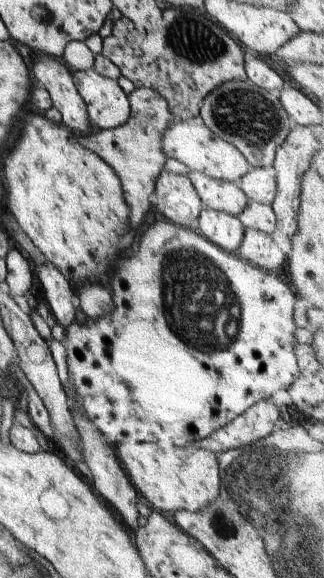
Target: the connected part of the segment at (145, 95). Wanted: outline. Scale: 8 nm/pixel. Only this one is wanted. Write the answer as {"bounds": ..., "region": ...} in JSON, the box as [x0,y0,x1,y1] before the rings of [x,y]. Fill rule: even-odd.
{"bounds":[78,87,174,247],"region":[[[138,87],[127,96],[131,108],[130,119],[127,123],[116,128],[98,130],[95,128],[88,135],[79,135],[78,143],[96,155],[116,173],[122,190],[124,200],[130,209],[130,227],[132,232],[122,237],[123,245],[128,247],[135,237],[134,233],[153,204],[155,181],[164,170],[164,164],[168,159],[161,146],[161,138],[164,132],[174,123],[171,107],[167,99],[164,99],[156,90],[147,87]]]}

